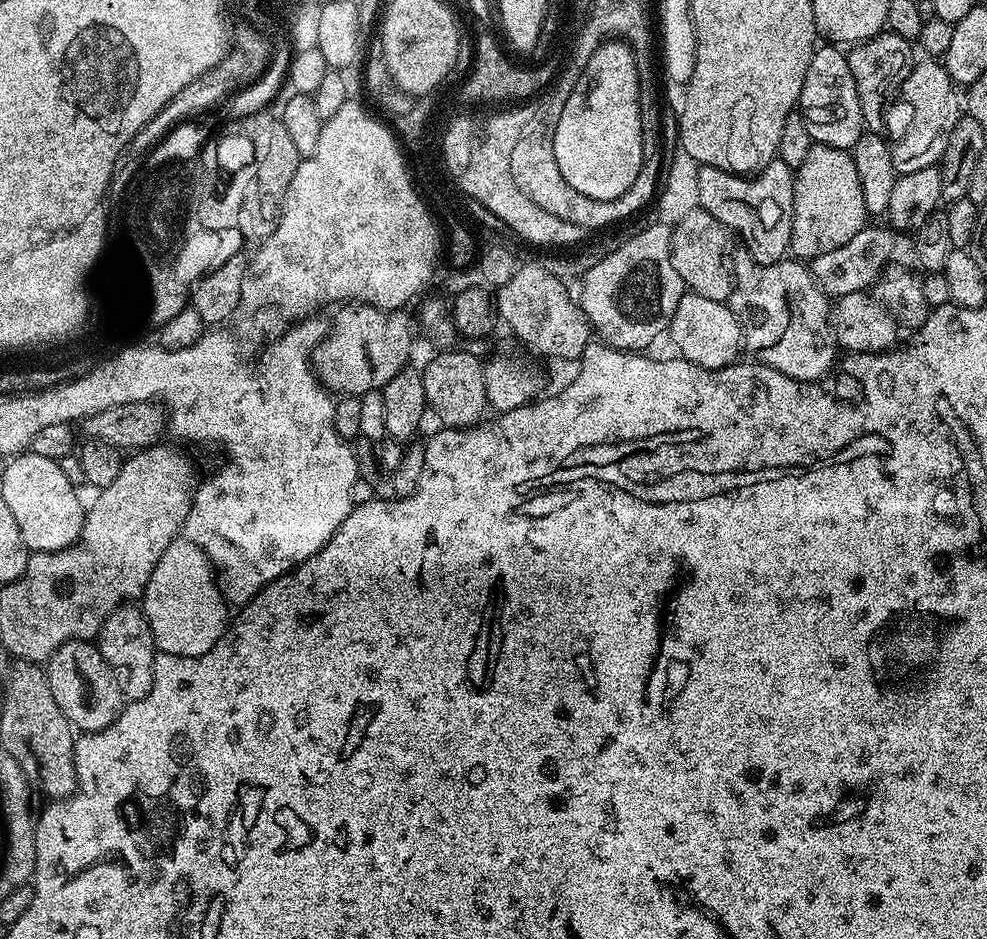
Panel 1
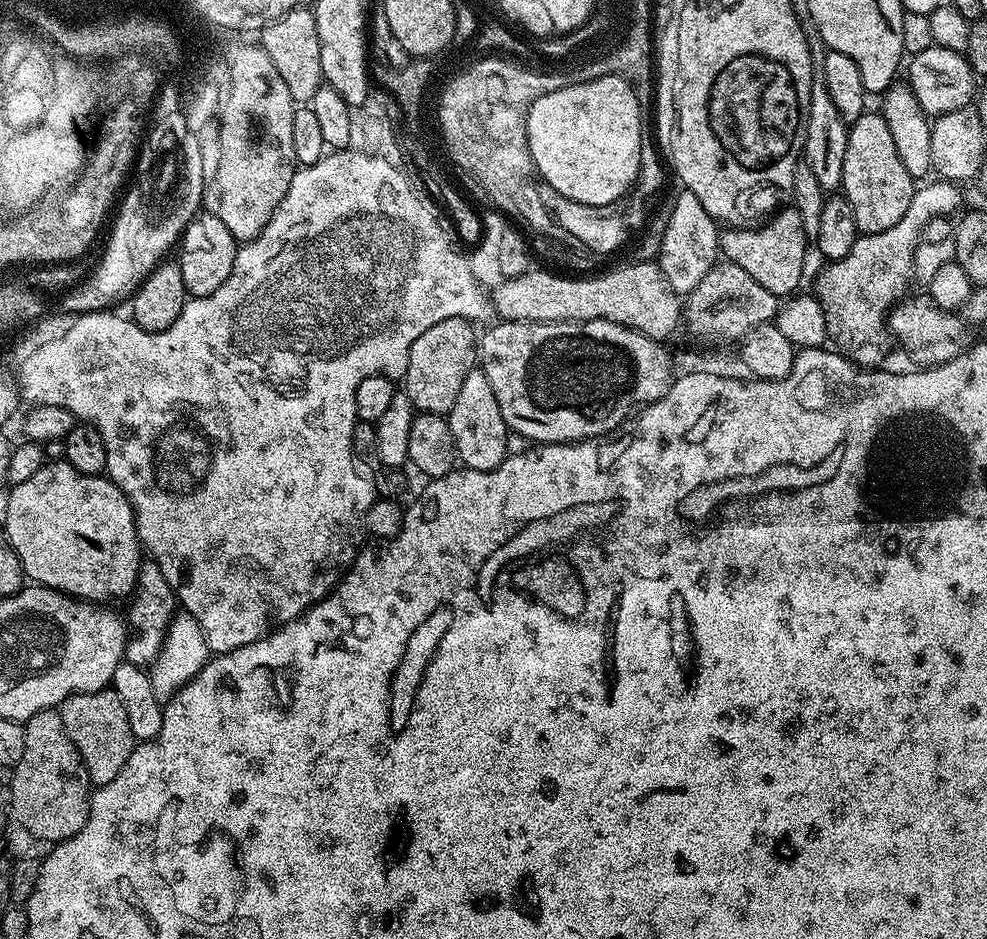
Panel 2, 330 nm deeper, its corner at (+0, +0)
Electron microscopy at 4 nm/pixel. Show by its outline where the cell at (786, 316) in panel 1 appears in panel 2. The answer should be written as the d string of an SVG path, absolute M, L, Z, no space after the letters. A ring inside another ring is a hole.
M943 178L933 179L933 184L925 188L917 187L912 193L910 207L902 214L899 222L894 222L890 230L857 235L850 254L840 260L833 260L820 276L818 299L824 307L828 327L852 344L851 363L872 370L888 356L888 343L894 336L890 331L890 313L894 305L905 299L907 290L914 284L916 270L916 247L924 227L940 216L951 217L951 212L959 213L960 192L955 183Z

